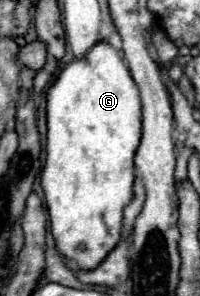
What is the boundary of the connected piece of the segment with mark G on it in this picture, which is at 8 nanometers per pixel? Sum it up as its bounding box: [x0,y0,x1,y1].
[40,42,140,270]

